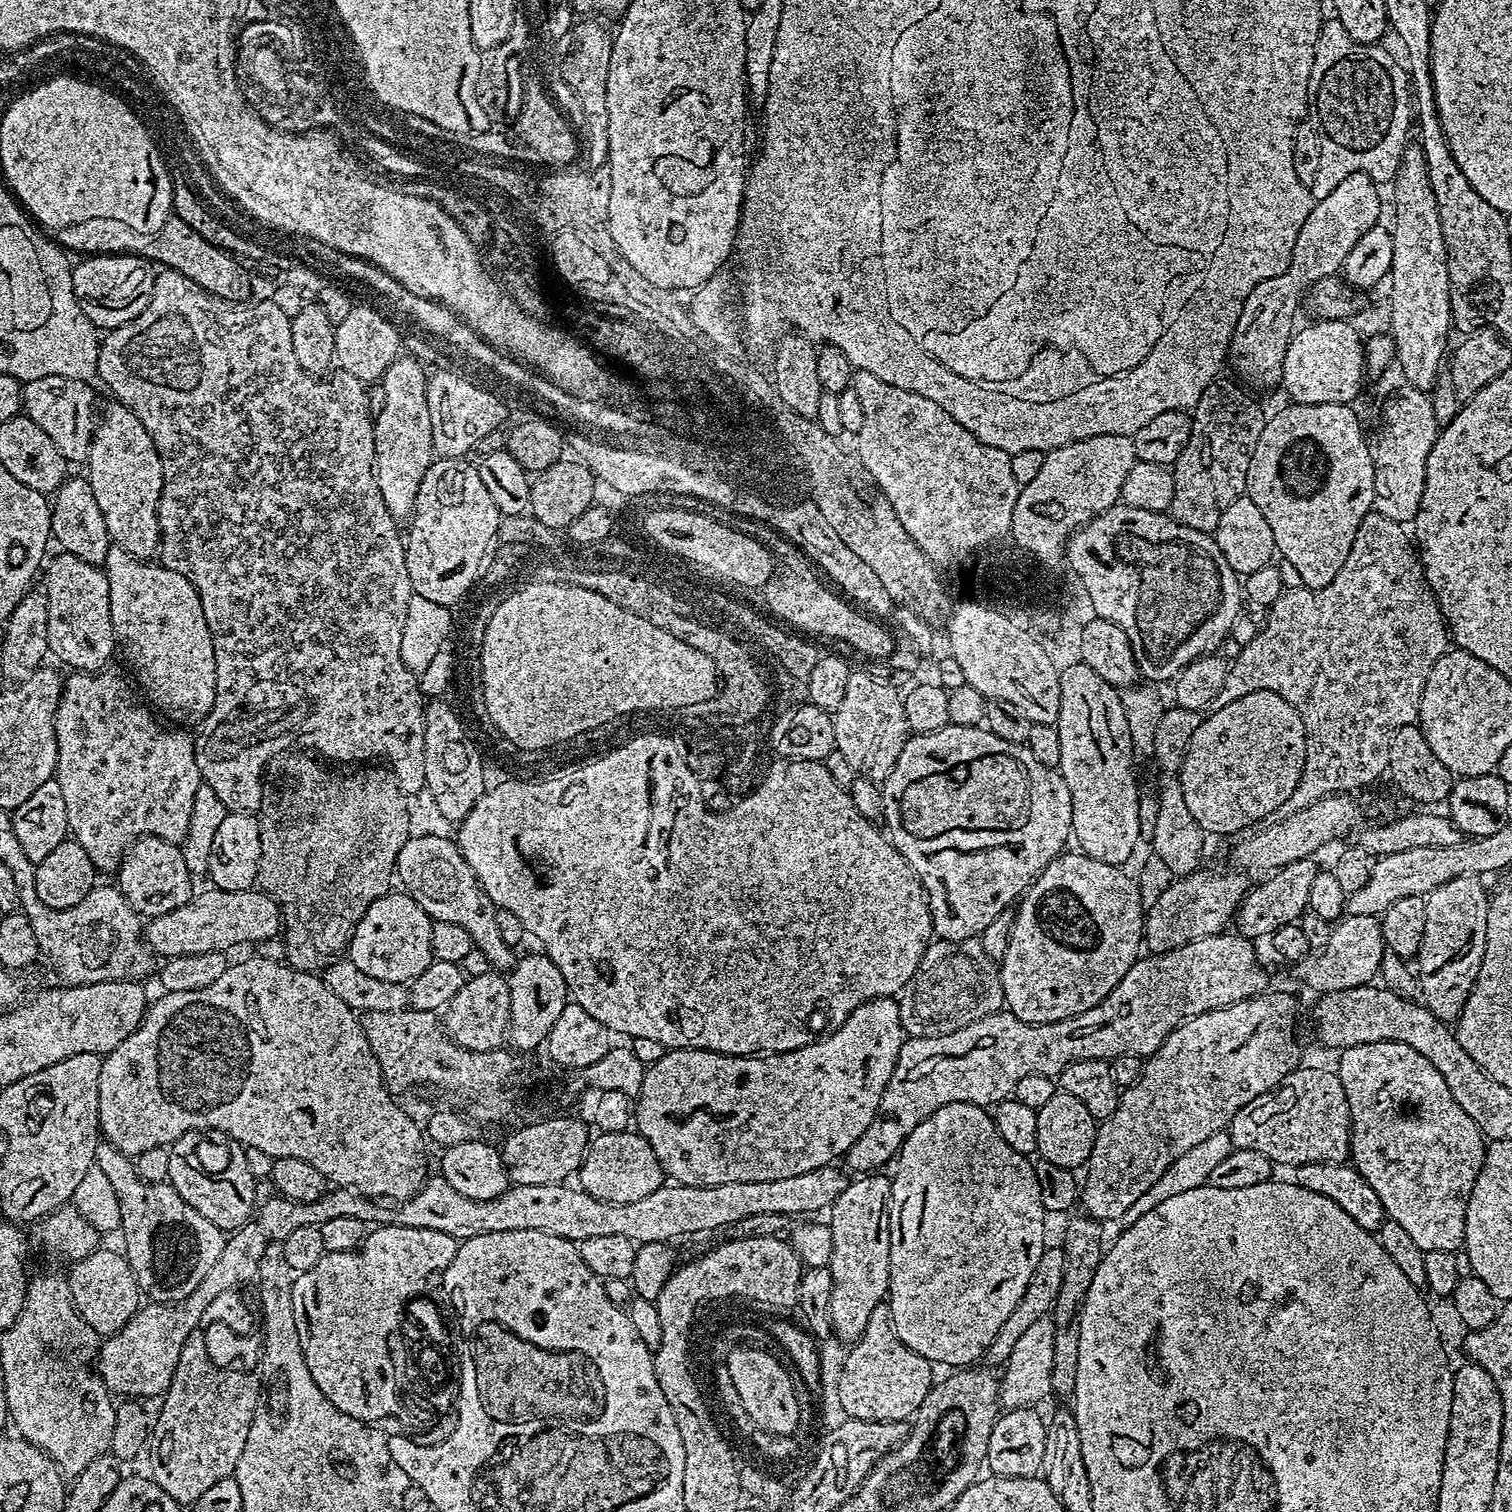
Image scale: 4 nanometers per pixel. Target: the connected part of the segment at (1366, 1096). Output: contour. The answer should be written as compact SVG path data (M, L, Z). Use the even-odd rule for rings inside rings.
M1396 1041L1371 1042L1369 1045L1345 1048L1339 1053L1339 1056L1338 1075L1342 1082L1342 1090L1346 1090L1346 1098L1352 1115L1352 1155L1350 1157L1352 1167L1358 1170L1358 1174L1362 1174L1362 1178L1366 1178L1366 1182L1370 1182L1374 1194L1378 1194L1378 1198L1384 1207L1385 1217L1398 1222L1398 1226L1403 1226L1410 1234L1410 1239L1421 1250L1425 1253L1432 1250L1459 1253L1464 1247L1466 1206L1470 1202L1470 1190L1474 1190L1474 1182L1478 1182L1478 1174L1482 1170L1484 1162L1486 1139L1480 1132L1479 1126L1462 1110L1462 1107L1458 1106L1458 1102L1454 1100L1449 1087L1446 1086L1445 1079L1434 1068L1433 1063L1416 1050L1411 1049L1410 1046Z

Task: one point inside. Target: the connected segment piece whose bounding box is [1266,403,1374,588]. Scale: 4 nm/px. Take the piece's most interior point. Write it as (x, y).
(1313, 538)

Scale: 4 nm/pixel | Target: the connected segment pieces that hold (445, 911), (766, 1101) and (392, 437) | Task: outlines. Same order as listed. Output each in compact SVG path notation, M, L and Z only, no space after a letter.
M438 834L416 835L411 835L403 844L396 859L396 876L399 883L402 882L403 891L414 898L434 922L456 918L455 924L462 926L470 934L473 945L484 953L507 955L509 948L502 942L498 929L497 906L482 890L459 845Z
M873 996L865 999L865 1004L860 1004L844 1021L841 1022L840 1028L833 1030L829 1036L824 1036L821 1040L806 1042L798 1050L790 1050L789 1052L773 1051L771 1054L757 1054L755 1056L727 1056L721 1052L711 1052L705 1048L673 1048L665 1051L662 1058L658 1058L658 1062L647 1065L646 1071L643 1073L643 1080L640 1086L639 1095L634 1100L634 1128L640 1135L646 1138L646 1142L650 1142L650 1150L654 1150L654 1154L658 1158L658 1162L664 1168L665 1177L671 1178L677 1184L689 1184L690 1186L698 1186L705 1188L706 1186L722 1186L726 1182L775 1182L777 1178L794 1178L794 1174L806 1174L806 1170L818 1170L822 1166L836 1162L836 1159L843 1157L850 1150L850 1146L854 1146L854 1142L858 1142L858 1138L862 1138L862 1134L866 1134L866 1126L870 1126L870 1122L874 1122L874 1114L878 1110L878 1102L882 1102L882 1094L886 1090L886 1082L890 1082L890 1074L894 1070L894 1066L898 1062L898 1054L900 1047L903 1046L906 1039L904 1035L904 1027L902 1026L902 1018L900 1017L900 1001L891 996Z
M408 354L401 355L386 370L382 387L384 387L384 401L378 404L378 411L374 416L374 454L376 455L376 477L378 490L382 490L382 499L386 502L386 510L398 522L408 522L412 519L412 512L416 509L418 490L422 480L426 478L426 470L434 459L432 451L432 431L430 430L430 406L426 402L429 373Z

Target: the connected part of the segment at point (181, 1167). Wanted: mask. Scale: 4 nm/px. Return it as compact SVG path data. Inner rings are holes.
M208 1130L187 1132L182 1134L168 1148L170 1170L167 1183L202 1218L210 1218L214 1226L224 1229L231 1234L253 1219L254 1209L257 1207L256 1188L258 1181L250 1174L250 1166L246 1166L244 1145L228 1139L224 1134L213 1134Z

